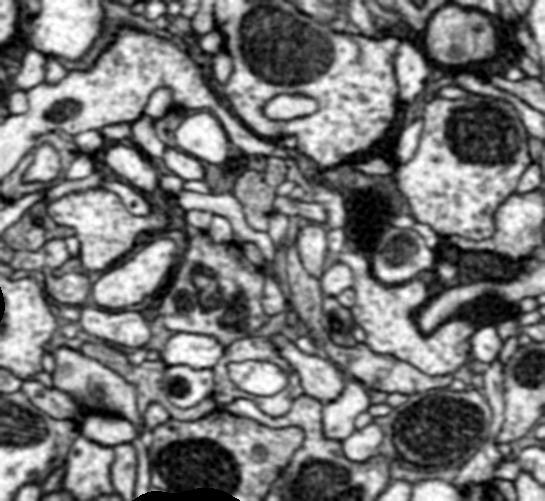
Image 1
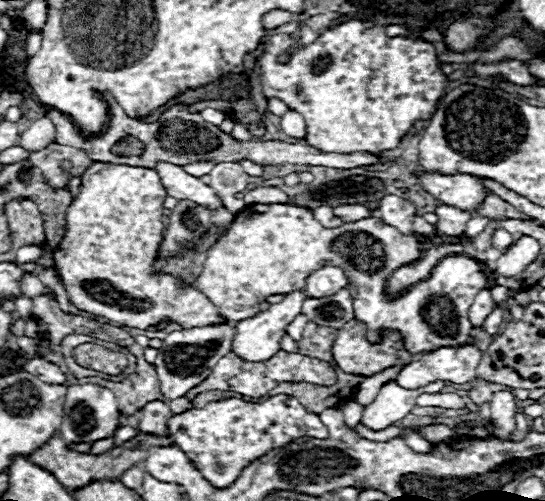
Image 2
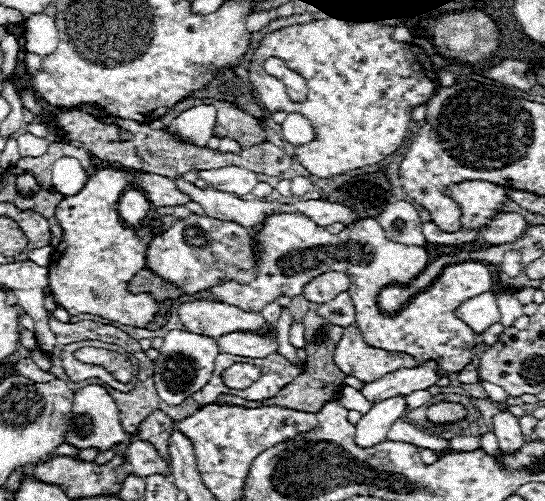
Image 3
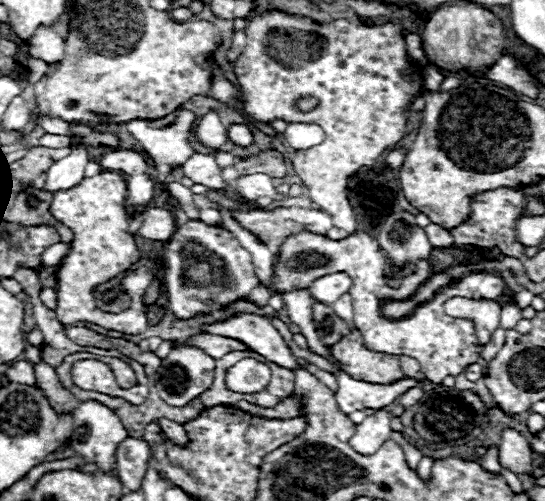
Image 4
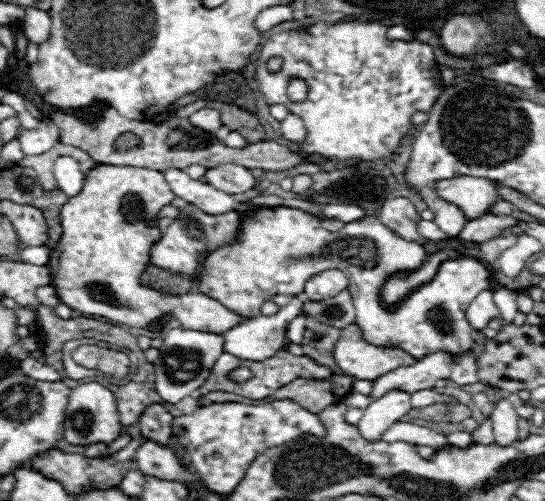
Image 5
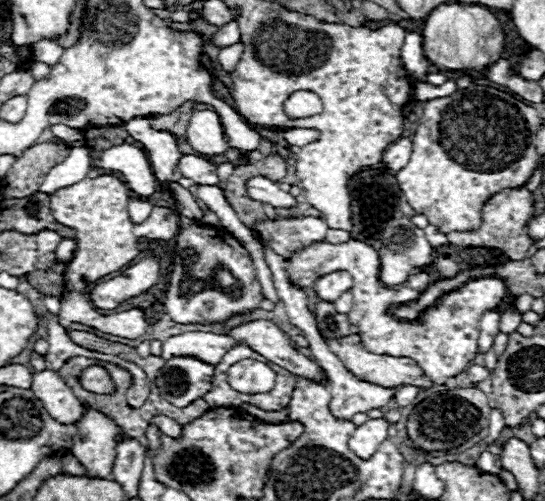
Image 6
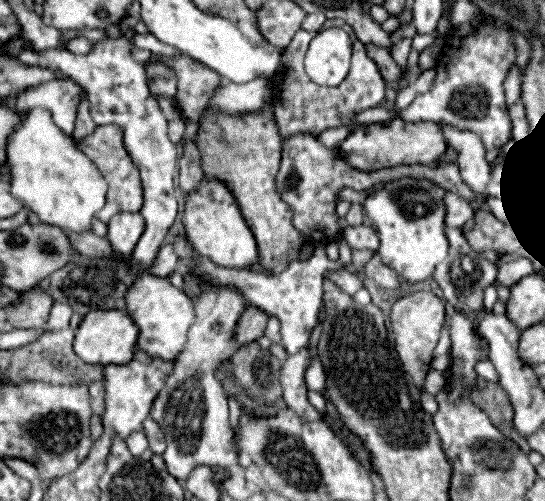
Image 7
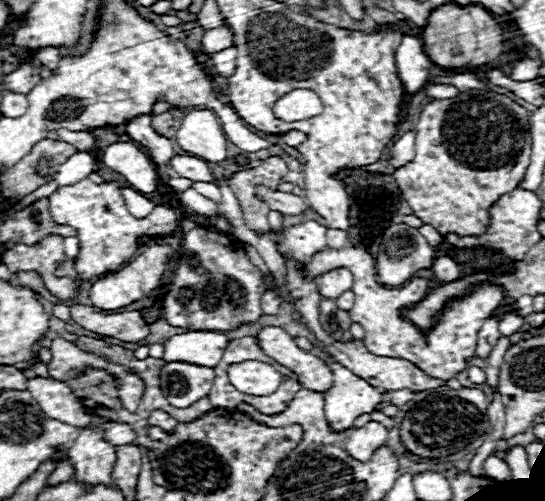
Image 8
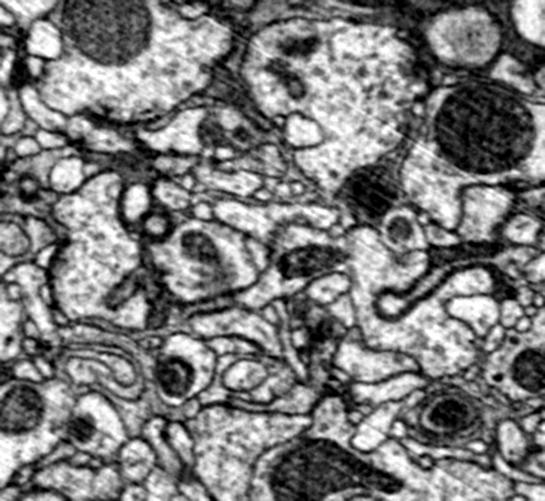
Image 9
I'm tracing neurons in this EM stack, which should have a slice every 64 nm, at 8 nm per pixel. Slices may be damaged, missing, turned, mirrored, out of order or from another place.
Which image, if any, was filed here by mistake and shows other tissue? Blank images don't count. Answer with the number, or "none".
7

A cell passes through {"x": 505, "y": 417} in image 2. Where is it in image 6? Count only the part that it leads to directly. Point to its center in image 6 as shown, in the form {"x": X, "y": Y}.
{"x": 517, "y": 456}

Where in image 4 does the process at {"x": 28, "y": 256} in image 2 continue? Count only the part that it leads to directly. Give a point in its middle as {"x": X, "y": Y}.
{"x": 57, "y": 253}

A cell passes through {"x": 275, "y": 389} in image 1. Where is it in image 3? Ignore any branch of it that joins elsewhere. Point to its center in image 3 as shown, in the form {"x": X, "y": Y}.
{"x": 240, "y": 376}

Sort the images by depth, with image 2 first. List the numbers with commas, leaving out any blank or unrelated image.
2, 5, 3, 9, 4, 6, 8, 1

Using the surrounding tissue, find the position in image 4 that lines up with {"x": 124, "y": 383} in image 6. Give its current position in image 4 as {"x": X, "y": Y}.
{"x": 124, "y": 383}

